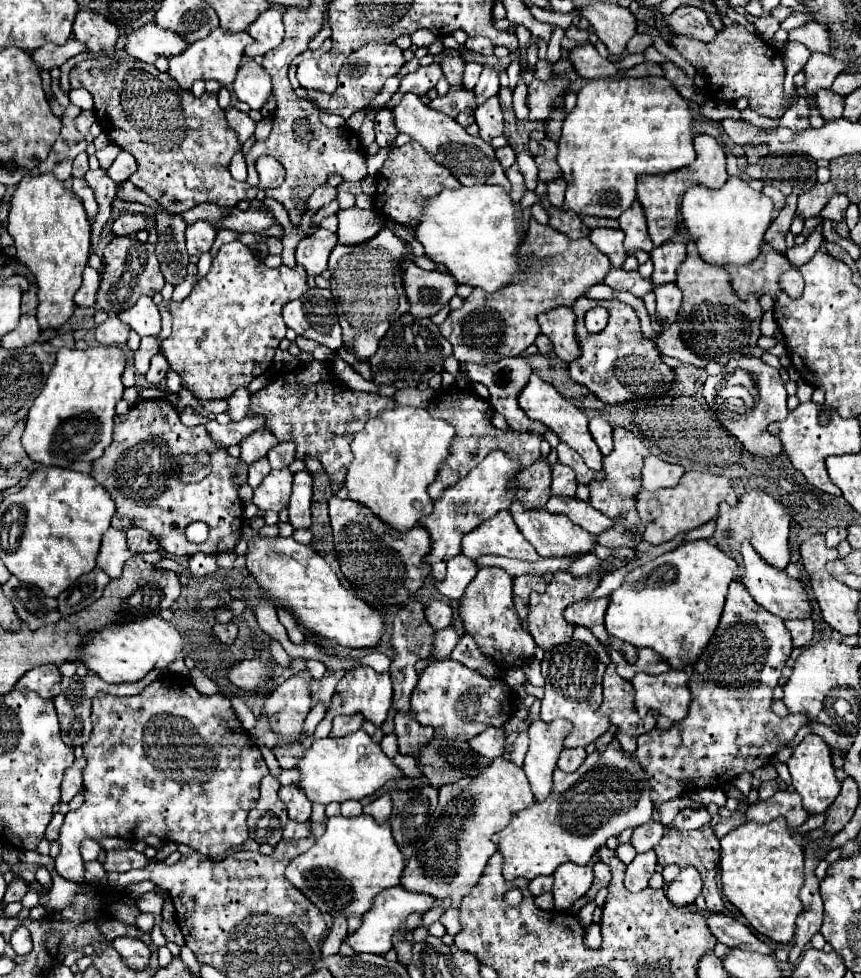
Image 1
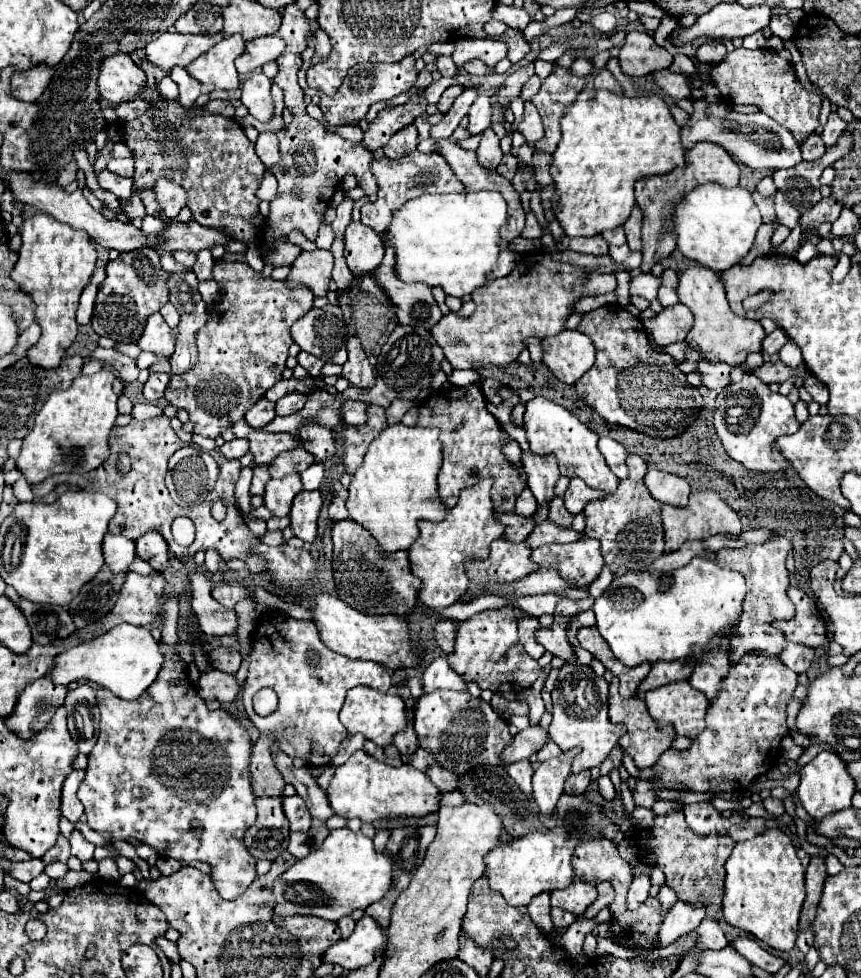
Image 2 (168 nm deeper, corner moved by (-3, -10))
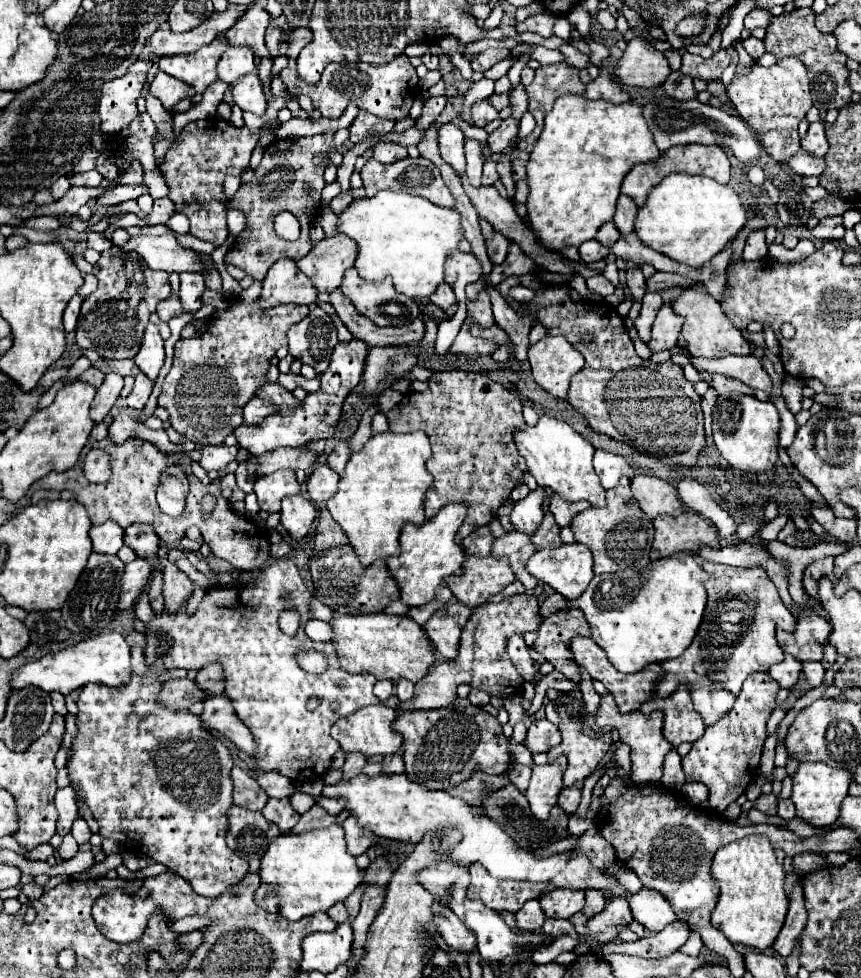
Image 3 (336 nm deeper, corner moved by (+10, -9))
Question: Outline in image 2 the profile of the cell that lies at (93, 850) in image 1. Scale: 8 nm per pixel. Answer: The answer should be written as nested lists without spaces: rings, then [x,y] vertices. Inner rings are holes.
[[[77,829],[71,833],[69,841],[71,841],[71,853],[73,853],[75,857],[79,857],[81,861],[89,861],[89,859],[93,859],[95,845],[89,843]]]

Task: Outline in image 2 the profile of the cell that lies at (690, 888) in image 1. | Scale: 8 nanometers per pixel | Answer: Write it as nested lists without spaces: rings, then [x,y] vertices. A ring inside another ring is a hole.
[[[677,901],[673,909],[669,909],[661,925],[661,931],[659,931],[661,947],[667,947],[677,937],[691,933],[701,923],[703,917],[705,917],[705,907],[689,907],[689,903]]]

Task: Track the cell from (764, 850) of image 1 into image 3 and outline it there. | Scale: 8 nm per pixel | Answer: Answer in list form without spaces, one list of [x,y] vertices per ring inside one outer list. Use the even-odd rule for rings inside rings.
[[[746,836],[716,850],[712,860],[712,878],[720,884],[712,926],[718,928],[732,944],[744,944],[756,950],[772,946],[788,910],[784,894],[784,868],[776,862],[774,848],[766,836]]]

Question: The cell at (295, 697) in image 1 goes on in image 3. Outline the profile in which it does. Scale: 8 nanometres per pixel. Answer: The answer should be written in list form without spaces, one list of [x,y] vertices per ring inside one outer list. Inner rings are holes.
[[[238,766],[232,768],[232,782],[234,782],[234,804],[248,808],[248,810],[262,810],[266,806],[266,792],[260,788],[260,784],[246,776],[246,772]]]

